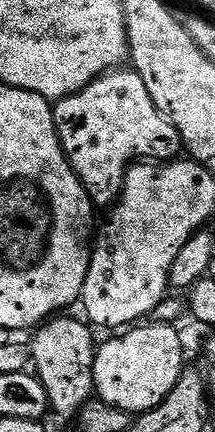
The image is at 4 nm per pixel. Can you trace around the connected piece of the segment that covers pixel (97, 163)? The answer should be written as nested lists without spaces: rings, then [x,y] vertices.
[[[132,69],[105,71],[82,91],[53,104],[54,124],[67,161],[84,185],[95,208],[113,208],[122,197],[124,176],[139,161],[169,161],[183,154],[176,125],[152,101],[140,73]]]

